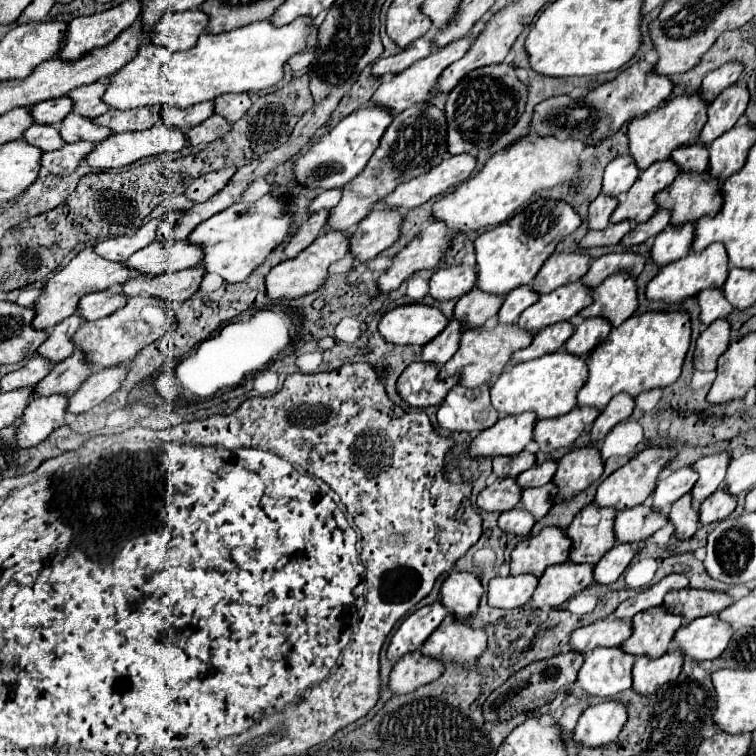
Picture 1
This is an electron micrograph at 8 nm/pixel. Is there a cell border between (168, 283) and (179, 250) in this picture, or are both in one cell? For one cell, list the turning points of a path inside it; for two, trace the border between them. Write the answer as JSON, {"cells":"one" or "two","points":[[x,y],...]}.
{"cells":"two","points":[[136,277],[138,279],[150,278],[201,265]]}

